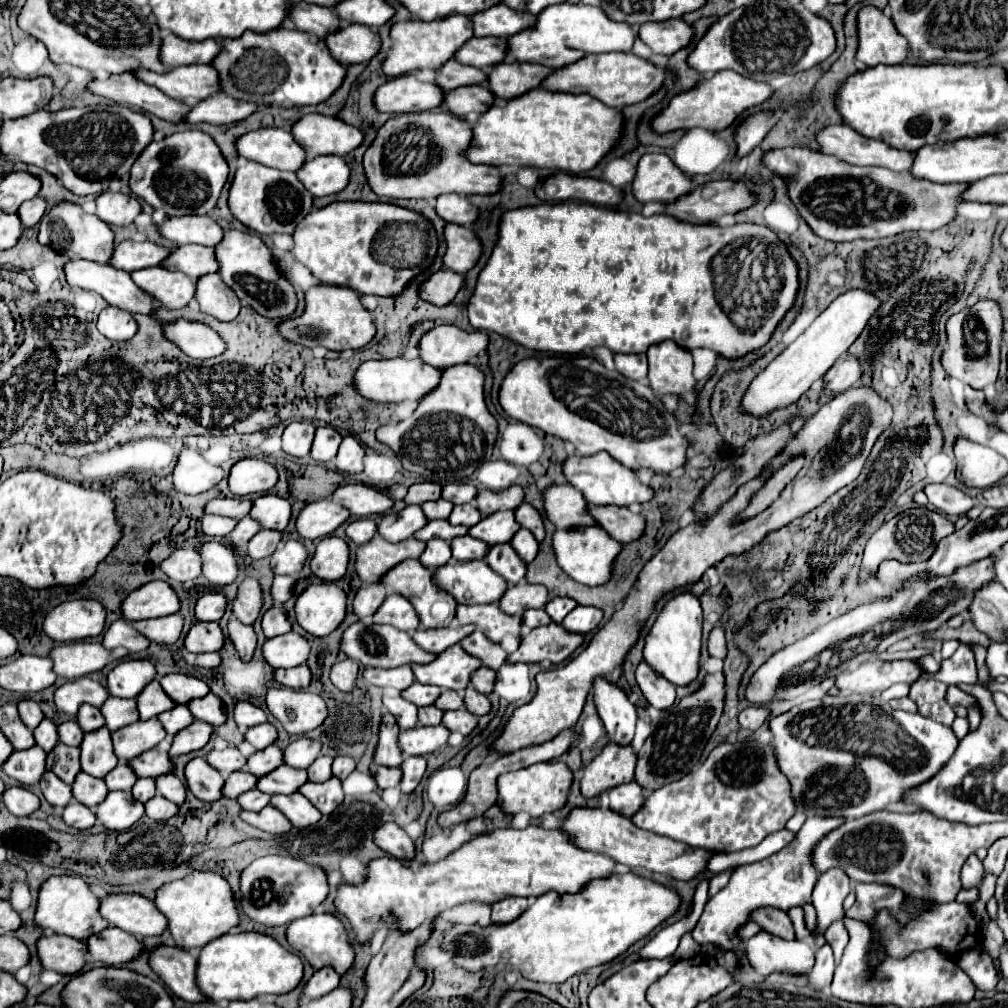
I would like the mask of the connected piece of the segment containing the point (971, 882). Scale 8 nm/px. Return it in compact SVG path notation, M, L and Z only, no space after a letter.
M971 854L963 864L961 884L963 884L963 888L973 888L981 882L981 878L983 878L983 864L975 854Z

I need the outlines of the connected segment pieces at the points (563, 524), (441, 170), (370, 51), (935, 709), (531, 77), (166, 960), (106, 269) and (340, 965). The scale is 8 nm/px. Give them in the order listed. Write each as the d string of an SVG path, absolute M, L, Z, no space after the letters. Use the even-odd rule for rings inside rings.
M571 484L549 486L545 490L545 514L557 528L595 526L587 500Z
M415 112L415 114L397 114L391 120L387 120L375 138L375 142L369 146L369 150L363 156L363 166L367 174L367 182L371 190L377 196L385 196L391 200L399 198L437 198L441 194L459 194L459 196L473 196L473 194L491 194L499 192L503 176L499 174L497 166L479 166L471 164L463 156L463 148L471 144L471 126L463 120L457 118L455 114L449 112ZM419 150L427 150L427 170L425 172L415 172L413 164L417 160ZM433 156L439 156L439 160L433 162Z
M349 24L343 26L337 34L327 36L329 52L335 60L339 60L343 66L351 64L365 64L375 54L379 54L383 40L379 32L373 32L369 26Z
M921 678L911 686L909 698L915 700L915 704L919 706L919 714L931 720L937 720L945 726L951 726L955 720L955 712L947 704L945 694L947 694L947 684L939 684L935 680Z
M503 62L493 66L489 74L489 90L503 100L511 100L529 92L531 88L539 88L541 82L553 70L543 64L529 64L529 62Z
M161 946L151 952L151 968L171 988L171 992L187 1002L207 1002L207 996L195 988L195 956L173 948Z
M67 260L65 276L67 276L67 282L71 286L79 286L83 290L99 292L111 306L127 310L129 314L145 314L145 316L149 316L149 314L153 314L157 310L155 298L151 294L143 292L141 288L137 288L135 282L131 280L129 272L117 270L111 264L97 264L97 262L89 262L89 260Z
M311 914L307 918L295 920L287 930L287 940L289 940L291 948L299 956L303 956L315 970L319 970L323 966L333 966L339 974L345 974L355 960L355 952L347 938L345 926L333 914Z

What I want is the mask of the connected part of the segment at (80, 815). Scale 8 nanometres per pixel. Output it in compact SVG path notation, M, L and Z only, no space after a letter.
M73 800L71 804L67 804L67 808L63 808L63 820L75 830L87 830L95 824L97 816L93 810L89 810L81 802Z

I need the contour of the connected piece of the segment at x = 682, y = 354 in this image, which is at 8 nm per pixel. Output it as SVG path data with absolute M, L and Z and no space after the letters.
M661 342L647 350L649 382L659 394L683 396L693 392L697 380L693 376L693 358L675 342Z

